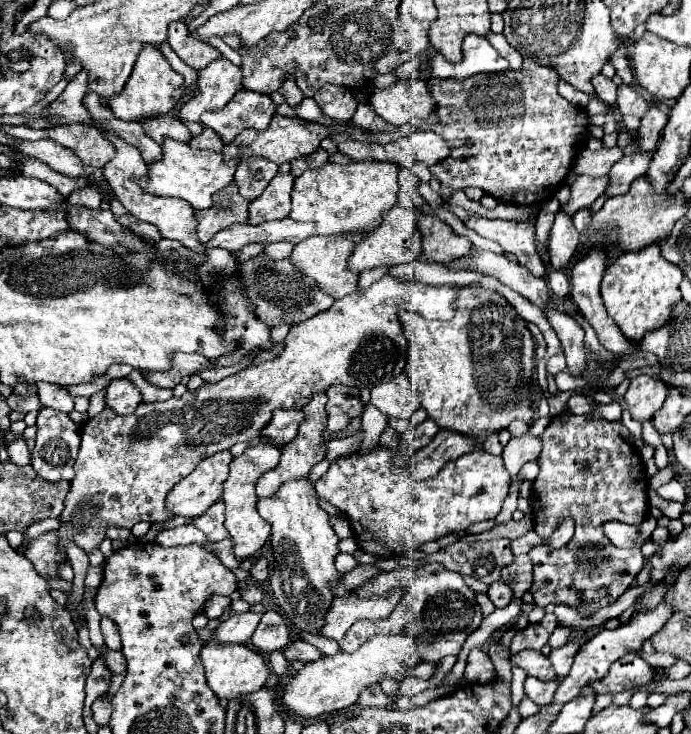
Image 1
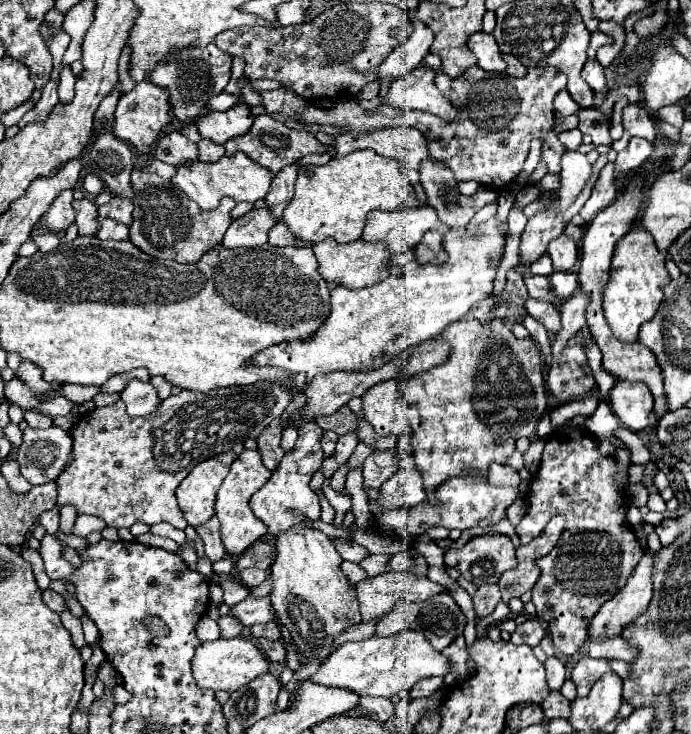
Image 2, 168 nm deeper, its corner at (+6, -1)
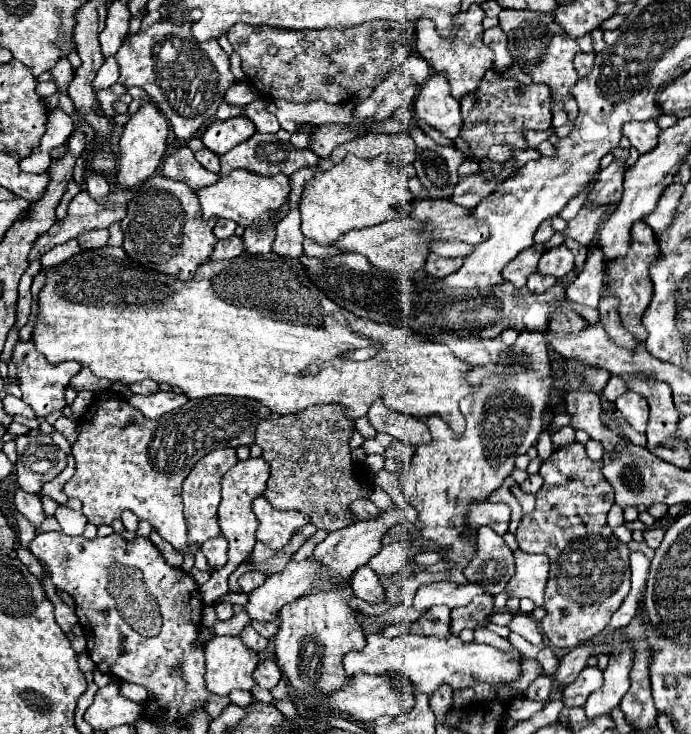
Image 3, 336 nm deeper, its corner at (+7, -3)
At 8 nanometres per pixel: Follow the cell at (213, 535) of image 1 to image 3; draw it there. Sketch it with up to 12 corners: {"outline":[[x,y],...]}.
{"outline":[[223,535],[205,541],[205,553],[211,569],[227,563],[227,539]]}

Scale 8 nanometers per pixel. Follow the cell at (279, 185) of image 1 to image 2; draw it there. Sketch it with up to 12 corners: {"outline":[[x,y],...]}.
{"outline":[[268,207],[238,217],[224,245],[258,247],[278,223]]}

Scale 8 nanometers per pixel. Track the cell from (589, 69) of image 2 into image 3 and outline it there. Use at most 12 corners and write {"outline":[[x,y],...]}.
{"outline":[[595,53],[575,55],[575,69],[581,77],[591,71]]}

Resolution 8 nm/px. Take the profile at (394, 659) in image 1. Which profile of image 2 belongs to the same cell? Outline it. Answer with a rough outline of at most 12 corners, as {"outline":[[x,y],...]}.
{"outline":[[422,633],[344,643],[310,679],[392,697],[448,661]]}

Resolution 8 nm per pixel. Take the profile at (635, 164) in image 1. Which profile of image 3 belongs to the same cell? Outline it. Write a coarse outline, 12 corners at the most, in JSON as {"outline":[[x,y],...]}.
{"outline":[[583,207],[563,231],[565,239],[591,247],[609,207]]}

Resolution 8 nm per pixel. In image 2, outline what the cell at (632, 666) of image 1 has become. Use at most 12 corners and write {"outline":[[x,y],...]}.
{"outline":[[582,657],[570,679],[578,695],[610,671],[608,659]]}

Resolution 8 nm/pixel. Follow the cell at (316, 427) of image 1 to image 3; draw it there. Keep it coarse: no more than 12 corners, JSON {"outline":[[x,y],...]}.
{"outline":[[263,497],[253,501],[257,541],[273,551],[309,523],[297,511],[277,511]]}

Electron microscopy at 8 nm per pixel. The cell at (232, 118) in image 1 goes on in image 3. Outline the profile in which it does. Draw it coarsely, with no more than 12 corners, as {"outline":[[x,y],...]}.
{"outline":[[245,115],[213,121],[201,141],[223,155],[255,133]]}

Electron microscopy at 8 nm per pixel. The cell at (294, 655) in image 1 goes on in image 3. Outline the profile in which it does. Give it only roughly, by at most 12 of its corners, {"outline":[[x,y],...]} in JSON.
{"outline":[[251,625],[241,631],[241,641],[261,653],[267,647],[263,639]]}

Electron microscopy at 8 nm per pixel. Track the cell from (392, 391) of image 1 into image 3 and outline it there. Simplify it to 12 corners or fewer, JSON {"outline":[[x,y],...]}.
{"outline":[[381,399],[367,417],[377,433],[403,443],[431,441],[423,419],[391,411]]}

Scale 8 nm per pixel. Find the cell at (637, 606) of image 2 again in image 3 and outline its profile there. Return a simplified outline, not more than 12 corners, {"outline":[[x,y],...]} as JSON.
{"outline":[[579,645],[559,659],[553,679],[561,689],[577,679],[595,645]]}

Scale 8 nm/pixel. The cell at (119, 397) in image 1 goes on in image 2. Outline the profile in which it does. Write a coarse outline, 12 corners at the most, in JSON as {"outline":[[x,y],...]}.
{"outline":[[130,379],[122,391],[130,417],[148,415],[160,405],[150,383]]}

